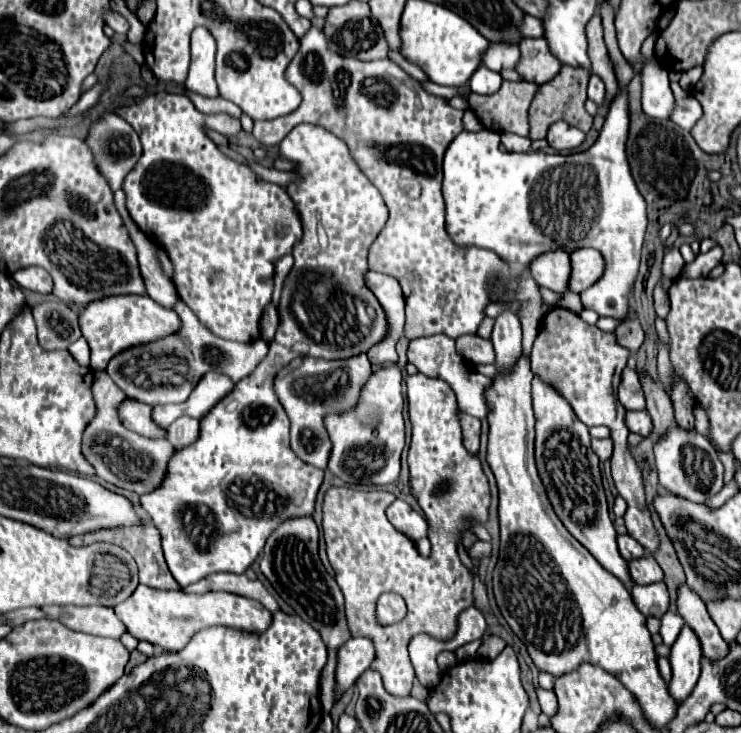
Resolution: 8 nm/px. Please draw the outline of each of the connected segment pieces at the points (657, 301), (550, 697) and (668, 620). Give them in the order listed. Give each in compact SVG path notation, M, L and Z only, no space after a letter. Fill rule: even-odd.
M660 284L654 290L654 306L656 306L656 314L660 318L666 318L666 312L670 310L670 302L668 302L668 294L662 292L662 286Z
M536 688L536 694L538 694L538 702L540 702L540 708L544 714L548 716L554 716L556 714L556 708L558 708L558 700L556 700L556 694L552 690L544 690L544 688Z
M666 612L666 614L660 618L660 622L662 622L662 626L660 626L662 642L664 642L666 646L672 646L674 640L678 638L682 626L684 626L684 624L682 624L682 618L680 618L678 614L674 614L674 612Z

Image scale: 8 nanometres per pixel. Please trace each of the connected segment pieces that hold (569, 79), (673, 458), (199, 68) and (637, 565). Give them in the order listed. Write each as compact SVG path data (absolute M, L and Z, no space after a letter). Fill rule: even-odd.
M562 66L560 72L546 84L538 86L538 92L530 104L528 110L528 122L530 122L530 140L538 140L538 138L546 138L548 126L556 120L564 120L570 126L576 126L582 132L588 132L592 126L592 116L584 110L584 102L586 102L586 88L588 88L588 78L590 72L586 68L574 68L574 66Z
M674 424L674 428L670 428L670 436L666 436L662 444L654 444L654 454L656 454L660 486L674 496L680 496L690 502L706 502L710 496L720 492L720 488L724 486L722 484L722 474L724 474L722 462L718 460L710 442L694 430L684 432L682 428Z
M206 28L192 32L192 62L186 78L186 88L202 96L218 96L214 80L214 54L216 44Z
M642 556L638 560L630 560L628 562L628 574L630 574L634 584L654 584L654 582L660 582L664 578L662 568L650 556Z

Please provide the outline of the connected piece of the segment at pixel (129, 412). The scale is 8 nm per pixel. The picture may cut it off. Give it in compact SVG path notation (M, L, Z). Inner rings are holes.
M124 400L120 404L120 420L122 424L126 424L126 428L148 438L166 438L166 432L158 428L150 416L152 416L152 406L148 404L136 400Z

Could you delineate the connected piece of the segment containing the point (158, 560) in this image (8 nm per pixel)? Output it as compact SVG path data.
M150 520L144 522L144 524L138 524L138 526L116 526L116 528L102 528L102 530L96 530L96 532L86 532L82 536L70 538L70 544L86 546L86 544L92 544L92 542L98 542L98 540L112 542L112 544L128 550L134 556L134 560L140 568L140 584L146 584L146 586L156 588L156 590L178 590L180 588L178 582L174 582L172 576L170 576L170 570L164 562L164 554L162 554L162 546L160 546L160 534Z

